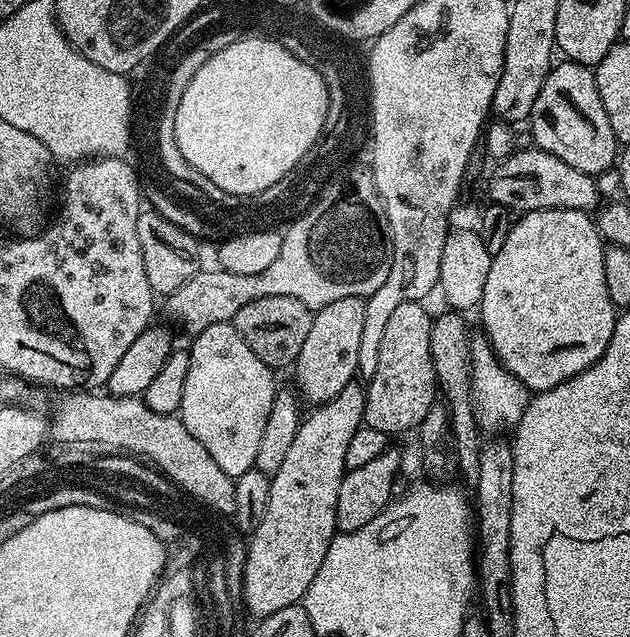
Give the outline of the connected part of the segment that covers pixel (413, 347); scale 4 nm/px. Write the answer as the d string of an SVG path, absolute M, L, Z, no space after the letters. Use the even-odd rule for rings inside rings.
M420 301L399 303L380 326L377 362L365 390L364 424L370 429L383 431L386 435L416 430L438 400L437 376L431 359L434 318L429 317L425 307Z

